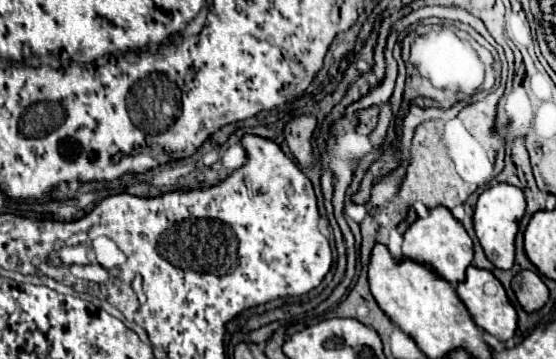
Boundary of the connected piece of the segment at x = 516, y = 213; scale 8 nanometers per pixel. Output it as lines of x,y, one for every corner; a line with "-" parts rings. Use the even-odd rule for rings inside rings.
497,183
489,189
485,189
479,195
477,207
475,207
475,233
479,237
479,243
485,251
485,255
489,257
489,261
497,267
497,269
511,269
513,261
515,261
515,235
519,231
519,221
525,215
525,195
519,187
509,185
509,183

